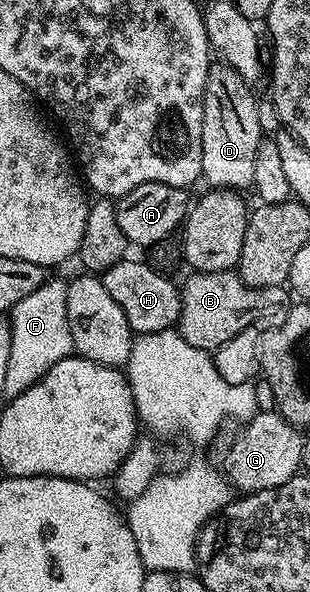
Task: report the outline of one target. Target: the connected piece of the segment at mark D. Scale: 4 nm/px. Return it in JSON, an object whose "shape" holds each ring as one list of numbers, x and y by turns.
{"shape":[[221,62,211,63,208,82,202,95,202,174,201,179,207,180,211,189,229,188,231,190,246,190,253,185,257,146,263,140,264,133,257,122,256,96,249,92,247,81]]}

